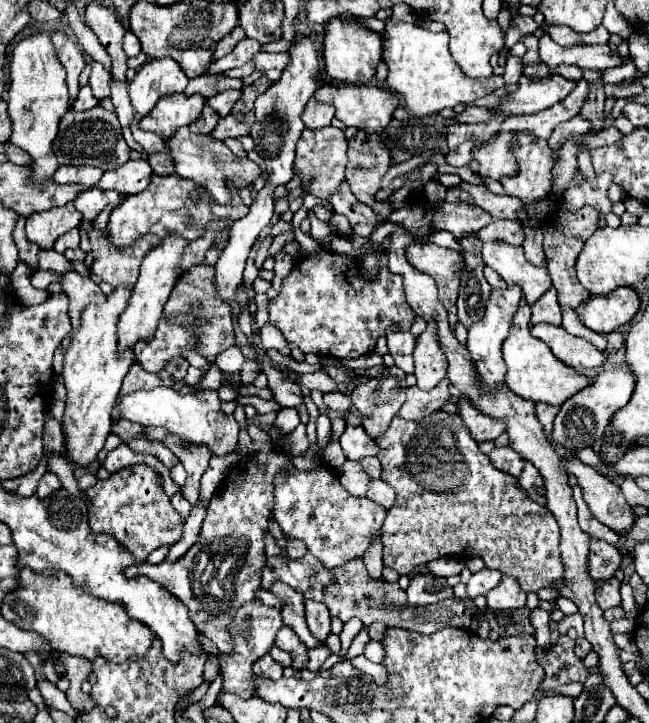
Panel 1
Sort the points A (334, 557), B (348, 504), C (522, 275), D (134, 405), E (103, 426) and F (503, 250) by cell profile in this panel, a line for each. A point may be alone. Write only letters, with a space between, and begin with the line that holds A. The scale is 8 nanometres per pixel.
A B
C F
D
E

